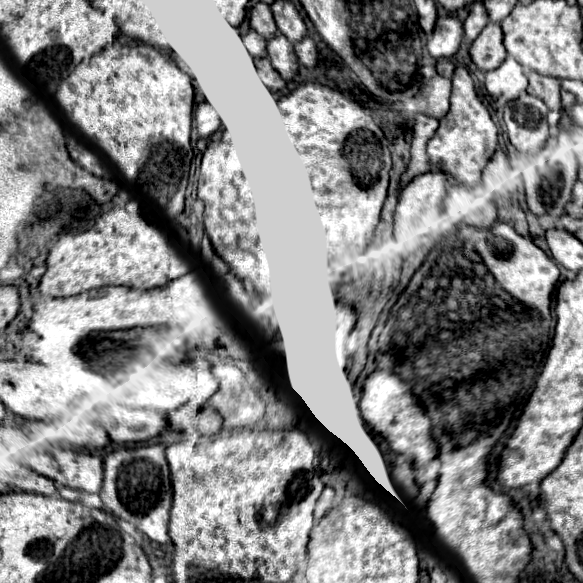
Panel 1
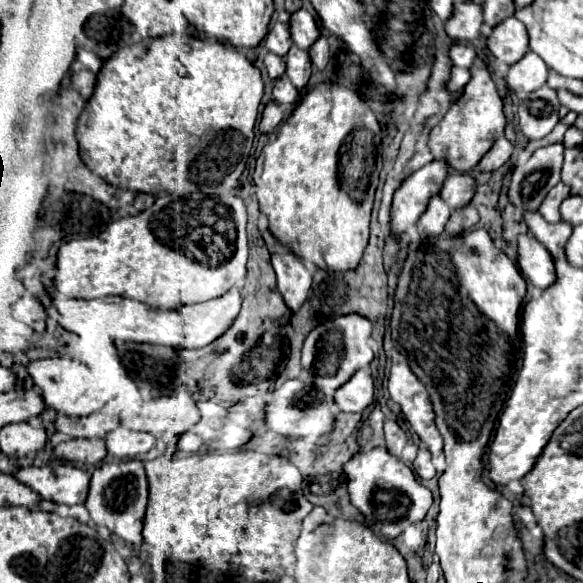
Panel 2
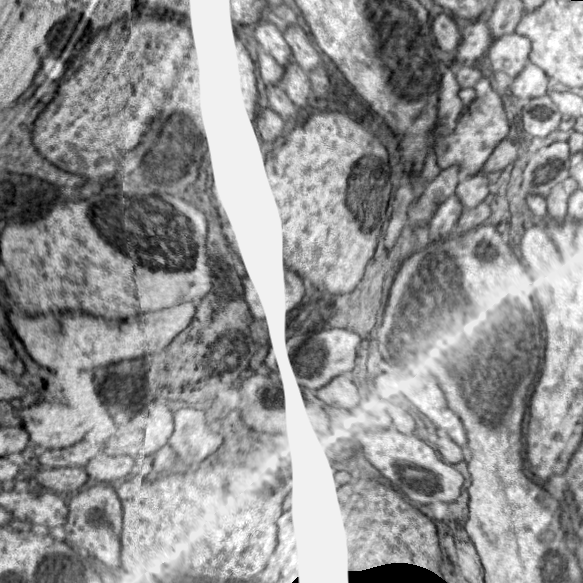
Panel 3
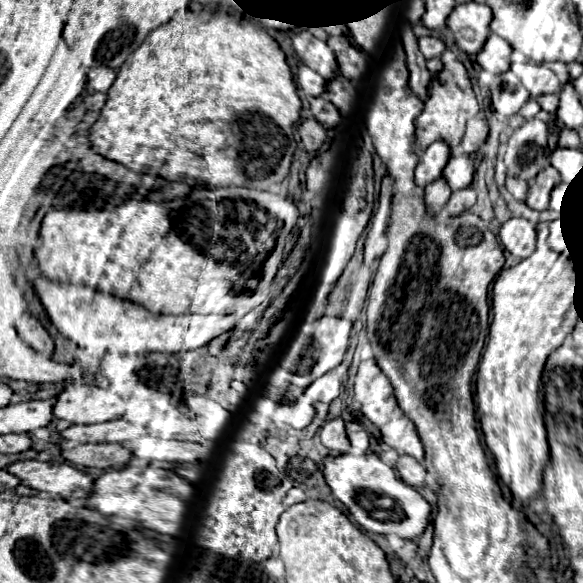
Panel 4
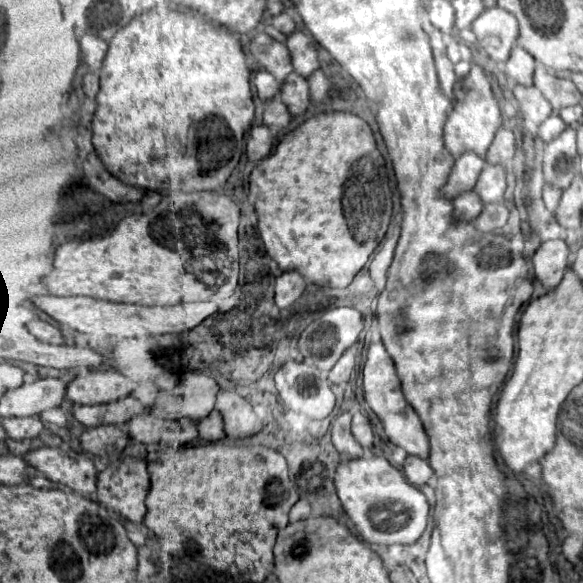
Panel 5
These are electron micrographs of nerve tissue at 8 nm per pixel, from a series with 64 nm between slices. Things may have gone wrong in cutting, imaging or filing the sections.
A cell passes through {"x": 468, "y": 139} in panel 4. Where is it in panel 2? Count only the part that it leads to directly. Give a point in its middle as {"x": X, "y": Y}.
{"x": 498, "y": 157}

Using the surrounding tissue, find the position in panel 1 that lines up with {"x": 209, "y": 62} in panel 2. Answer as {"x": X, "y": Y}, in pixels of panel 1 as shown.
{"x": 139, "y": 61}

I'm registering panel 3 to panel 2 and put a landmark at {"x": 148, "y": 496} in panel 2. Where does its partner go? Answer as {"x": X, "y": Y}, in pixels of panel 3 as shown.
{"x": 124, "y": 521}

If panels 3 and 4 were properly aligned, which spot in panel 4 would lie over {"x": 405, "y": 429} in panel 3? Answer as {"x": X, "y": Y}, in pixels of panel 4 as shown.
{"x": 362, "y": 447}

